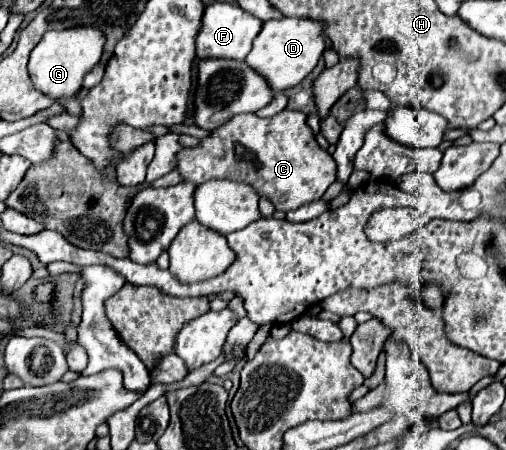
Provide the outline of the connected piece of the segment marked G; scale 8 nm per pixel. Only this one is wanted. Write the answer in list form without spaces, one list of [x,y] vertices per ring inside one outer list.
[[[80,26],[80,28],[68,28],[68,30],[50,30],[42,36],[42,40],[36,44],[36,48],[30,54],[28,72],[38,92],[52,96],[54,100],[62,96],[72,96],[82,88],[84,74],[100,62],[100,56],[104,52],[104,34],[98,28],[92,26]]]

